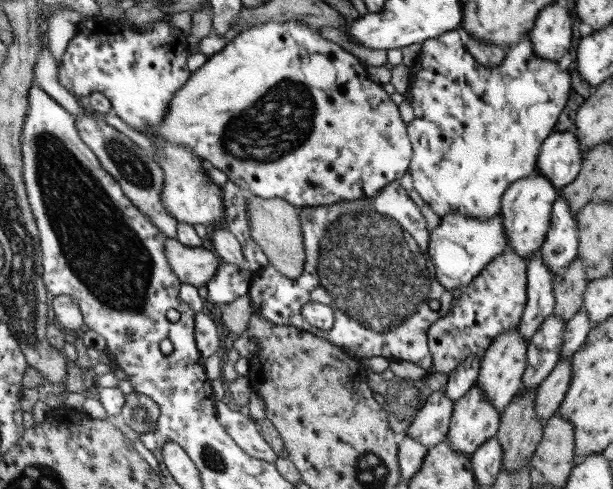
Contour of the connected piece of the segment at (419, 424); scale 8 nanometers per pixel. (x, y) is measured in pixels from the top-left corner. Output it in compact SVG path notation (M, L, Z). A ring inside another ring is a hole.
M433 391L416 410L413 421L408 425L408 436L425 448L432 449L446 438L453 402L443 391Z

